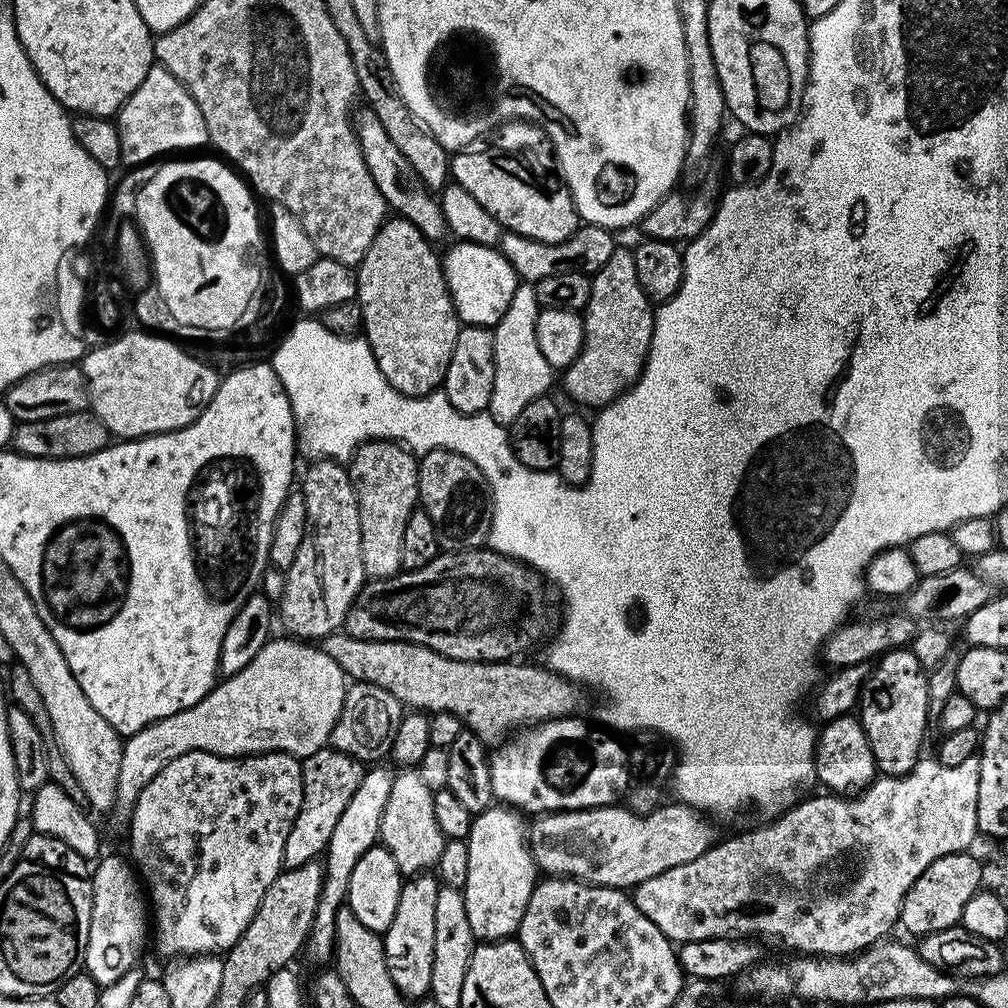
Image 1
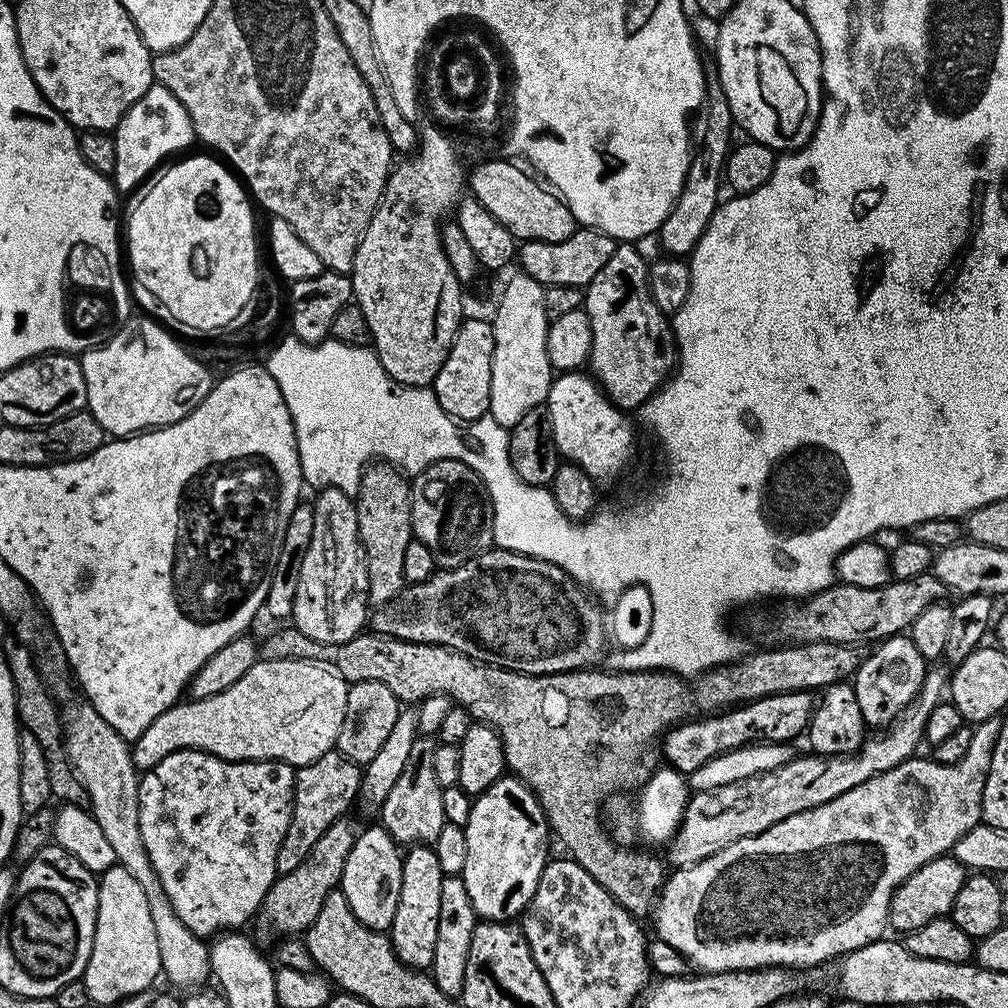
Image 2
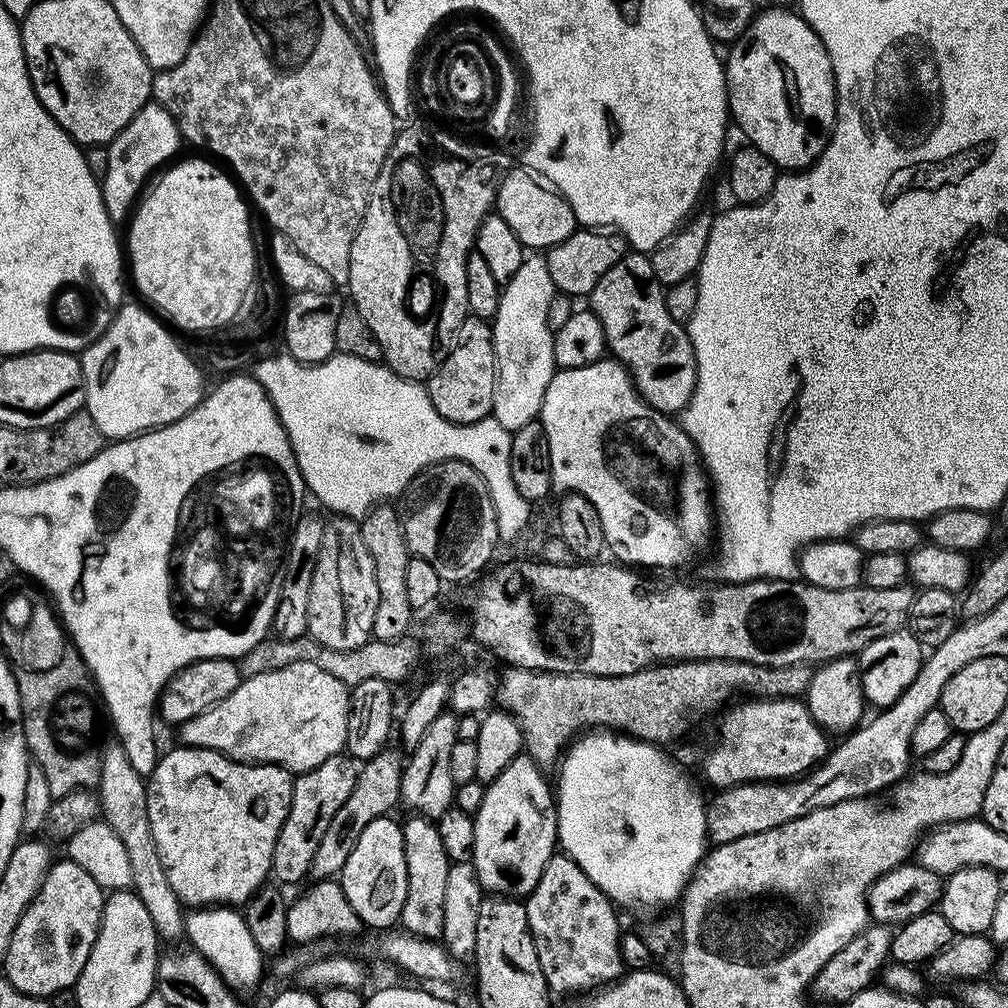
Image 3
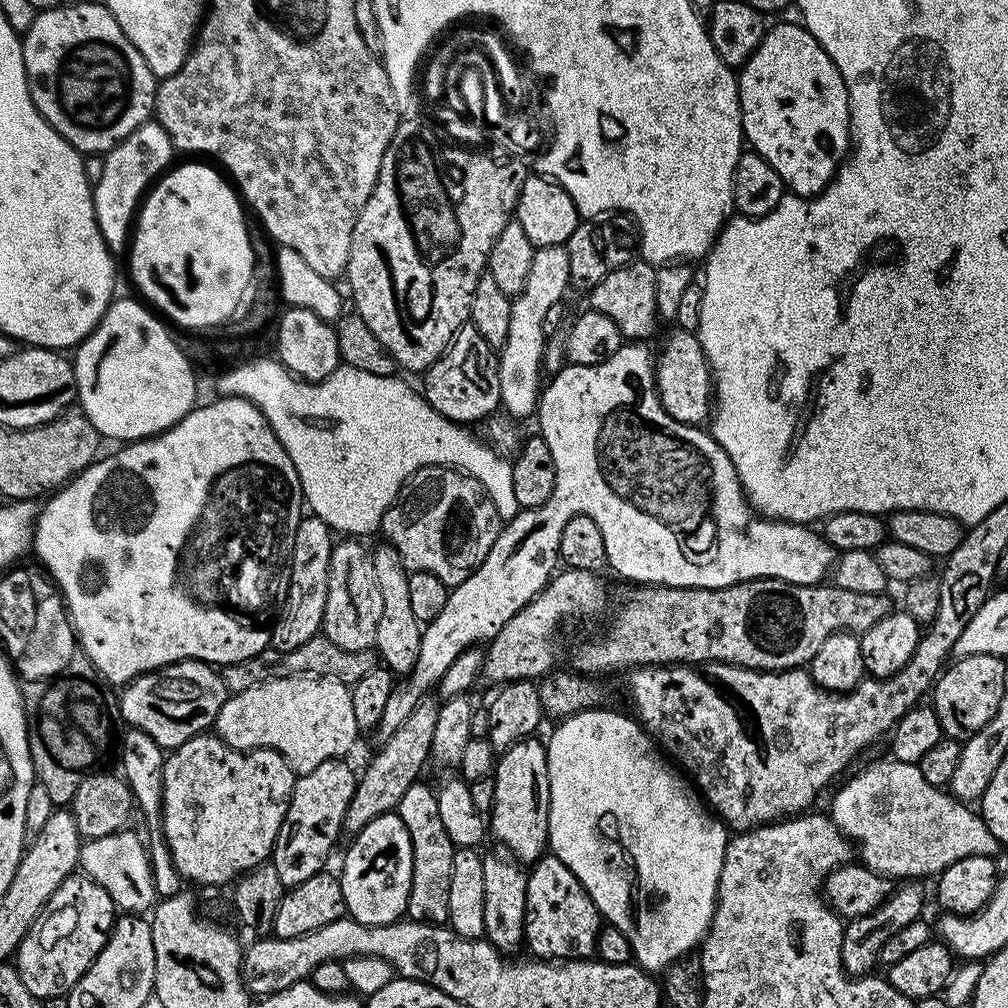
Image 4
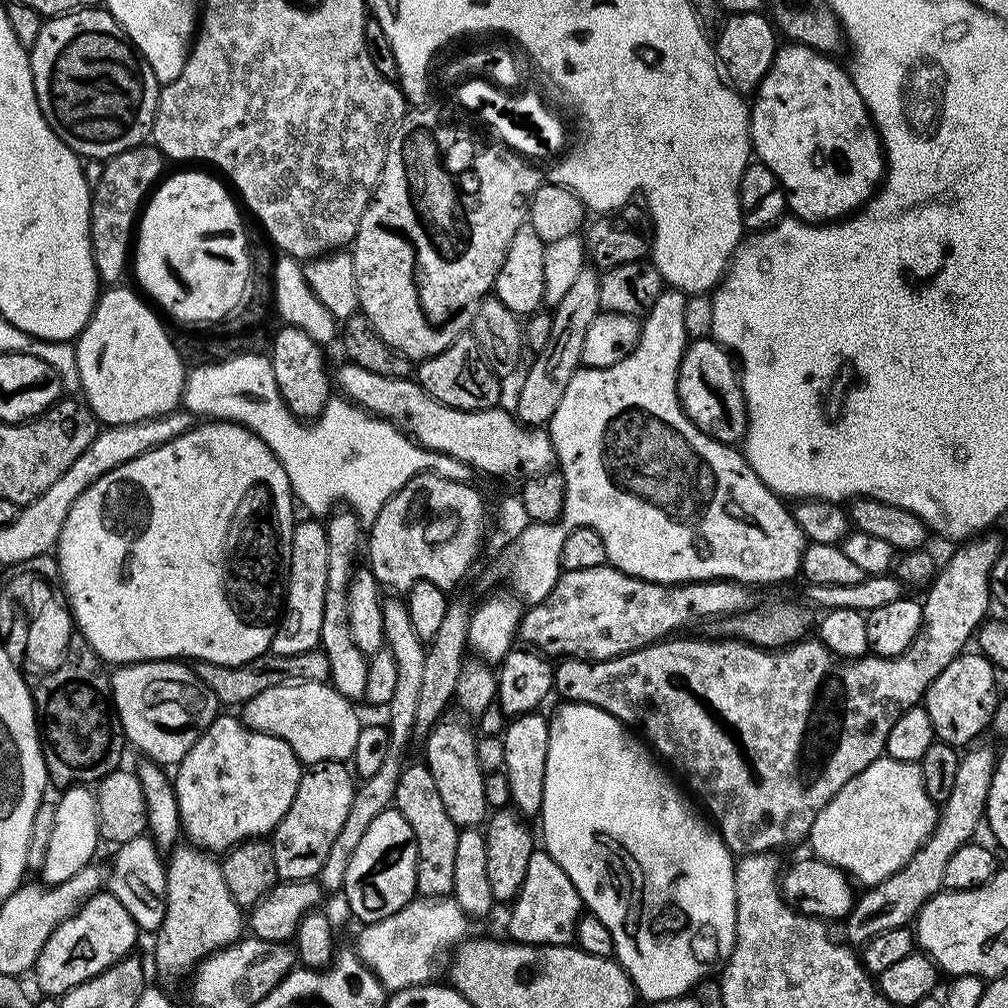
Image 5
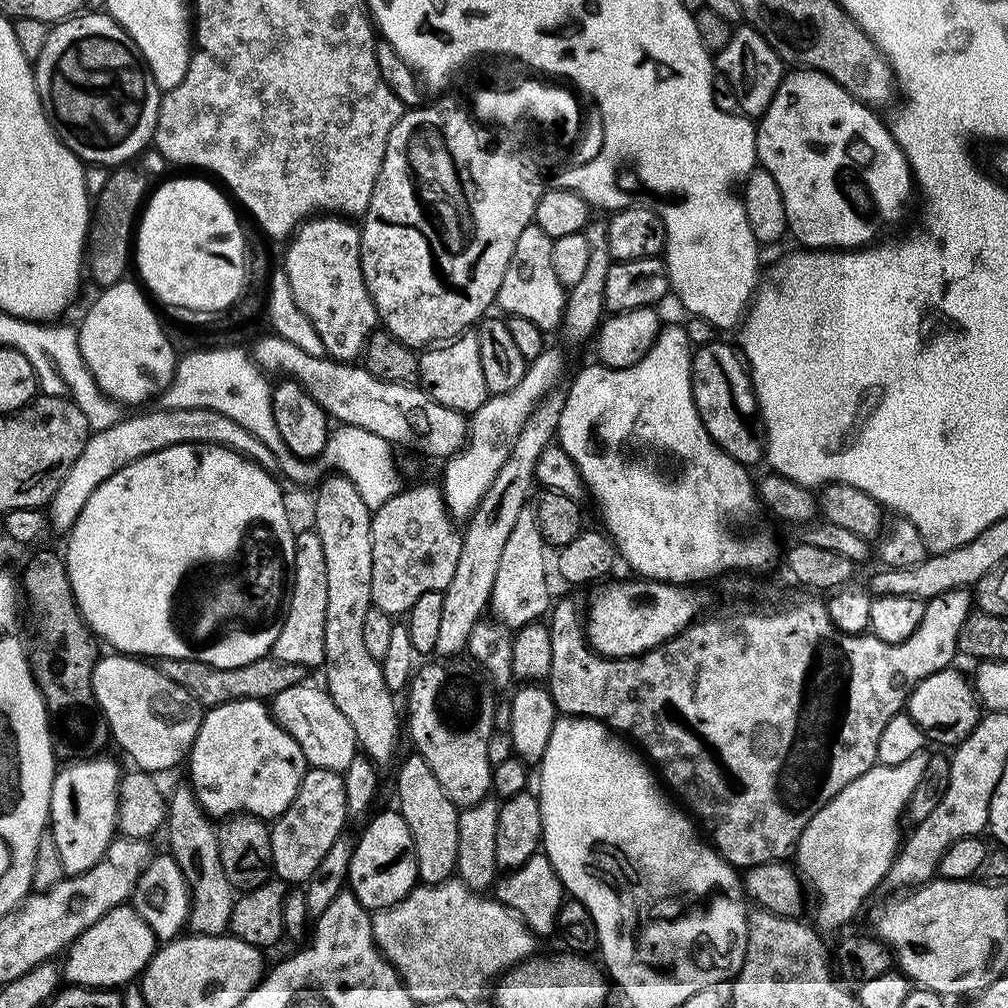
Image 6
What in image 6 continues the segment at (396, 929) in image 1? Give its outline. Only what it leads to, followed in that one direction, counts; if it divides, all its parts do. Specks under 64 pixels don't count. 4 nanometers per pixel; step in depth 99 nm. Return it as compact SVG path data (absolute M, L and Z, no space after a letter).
M411 754L404 761L399 761L400 769L396 772L396 800L398 811L406 818L406 826L410 826L410 834L414 838L416 851L416 874L420 884L441 884L443 880L453 879L458 862L458 818L460 809L449 798L446 790L438 783L434 770L430 770L430 762L419 754Z

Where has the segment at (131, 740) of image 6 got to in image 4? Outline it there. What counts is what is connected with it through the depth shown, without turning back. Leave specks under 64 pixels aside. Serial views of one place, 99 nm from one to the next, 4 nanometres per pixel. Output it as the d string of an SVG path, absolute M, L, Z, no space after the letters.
M179 660L159 671L144 672L123 685L118 703L125 725L150 734L160 748L171 750L190 738L207 733L215 725L218 710L222 710L229 695L223 678L213 665L203 660Z

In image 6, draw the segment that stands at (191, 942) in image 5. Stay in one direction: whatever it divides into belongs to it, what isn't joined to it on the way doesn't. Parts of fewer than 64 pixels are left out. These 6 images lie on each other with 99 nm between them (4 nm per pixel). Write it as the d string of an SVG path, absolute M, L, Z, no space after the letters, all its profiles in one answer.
M183 783L178 785L168 796L167 851L174 858L174 862L178 862L178 866L188 883L188 897L192 899L192 905L188 911L187 927L193 933L201 936L218 936L229 931L228 923L230 922L230 914L234 910L237 893L233 889L230 878L226 878L226 870L222 870L222 858L218 855L218 838L216 837L217 825L214 823L213 817L209 816L198 802L191 783Z

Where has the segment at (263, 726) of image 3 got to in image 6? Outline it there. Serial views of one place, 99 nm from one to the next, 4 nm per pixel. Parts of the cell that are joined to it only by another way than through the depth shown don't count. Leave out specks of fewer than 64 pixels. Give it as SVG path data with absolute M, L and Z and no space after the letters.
M308 682L295 684L290 686L290 690L282 690L282 694L272 697L270 701L272 714L287 730L290 738L294 738L294 742L302 746L302 754L311 767L334 770L342 774L358 755L354 726L346 722L342 710L334 706L334 702L323 687L311 688L310 684Z

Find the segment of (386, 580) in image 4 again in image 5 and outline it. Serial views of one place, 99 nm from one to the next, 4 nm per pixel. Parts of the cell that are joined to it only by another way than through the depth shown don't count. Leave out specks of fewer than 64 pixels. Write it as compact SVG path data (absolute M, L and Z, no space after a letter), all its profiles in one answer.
M385 599L382 603L382 626L384 627L384 643L394 654L394 662L398 662L398 683L394 689L394 698L386 706L388 720L388 749L386 759L382 762L382 767L378 769L378 774L370 778L360 780L354 802L350 806L350 811L346 814L346 822L342 825L342 830L338 833L338 838L334 838L330 846L330 854L326 857L326 862L322 862L322 870L319 874L321 888L325 893L339 893L346 882L346 866L350 866L350 858L354 858L354 850L358 850L358 842L362 842L362 834L366 834L370 822L378 818L386 809L393 807L396 799L396 787L400 772L406 766L404 751L408 748L408 743L414 740L416 731L416 715L418 714L418 697L422 691L422 673L426 666L426 644L418 638L417 631L414 630L413 623L410 622L408 605L403 599Z

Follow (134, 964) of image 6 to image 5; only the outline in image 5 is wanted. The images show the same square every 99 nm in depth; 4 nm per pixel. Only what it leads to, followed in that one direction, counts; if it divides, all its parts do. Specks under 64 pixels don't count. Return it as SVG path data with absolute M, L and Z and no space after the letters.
M111 891L95 892L73 916L59 924L50 938L46 938L46 946L42 946L34 969L36 984L41 988L39 991L45 996L65 996L82 982L102 974L118 961L131 957L136 936L138 929L126 906L122 906L122 902L118 902Z

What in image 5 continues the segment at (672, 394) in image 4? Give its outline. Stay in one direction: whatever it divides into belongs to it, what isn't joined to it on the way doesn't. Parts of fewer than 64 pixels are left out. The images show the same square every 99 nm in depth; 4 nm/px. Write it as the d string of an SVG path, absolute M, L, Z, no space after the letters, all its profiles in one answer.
M711 338L693 339L684 350L684 357L680 363L680 376L676 379L676 393L684 412L707 436L730 445L743 441L744 431L748 428L748 407L744 405L744 388L740 384L737 365L729 349L724 345L717 344Z

